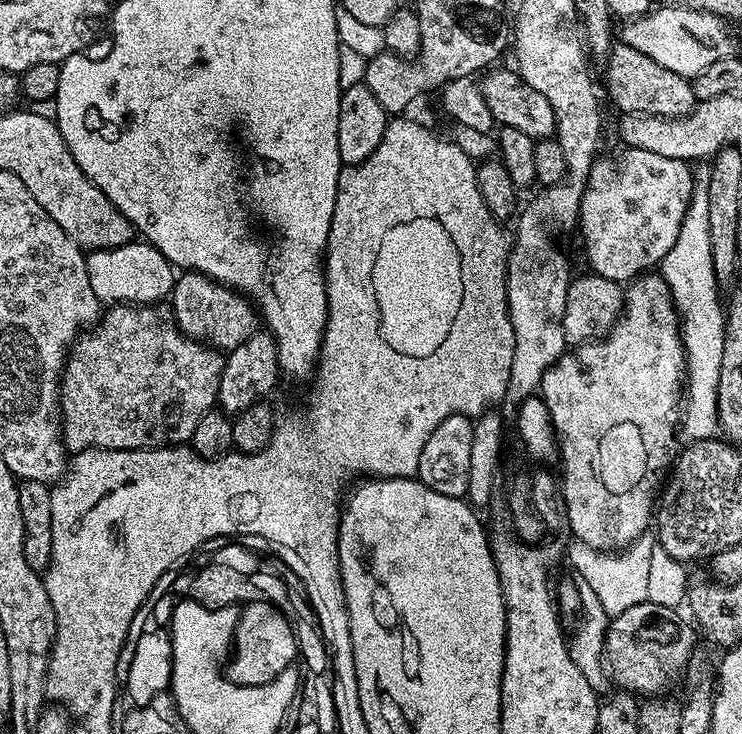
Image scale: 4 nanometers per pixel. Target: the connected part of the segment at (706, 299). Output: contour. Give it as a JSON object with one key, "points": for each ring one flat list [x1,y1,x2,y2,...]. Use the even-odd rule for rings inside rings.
{"points":[[700,186,693,191,692,200,688,203,686,210,686,218,682,222,682,226,678,230,678,242,674,242,674,246,670,250,670,254,666,254,666,258,661,260,658,265,658,271,664,275,666,291,672,296,672,303,675,311,678,313,679,320,682,325,682,335,684,337,684,363,686,365,686,395,682,400,682,436,685,441,693,442,698,440,708,440,715,437,720,432,720,419,718,418,718,372,722,370,722,342,724,341,724,317,726,315,725,305,720,305,721,293,716,286,716,275,714,274,714,266,710,258,710,198,708,197,707,187]]}

